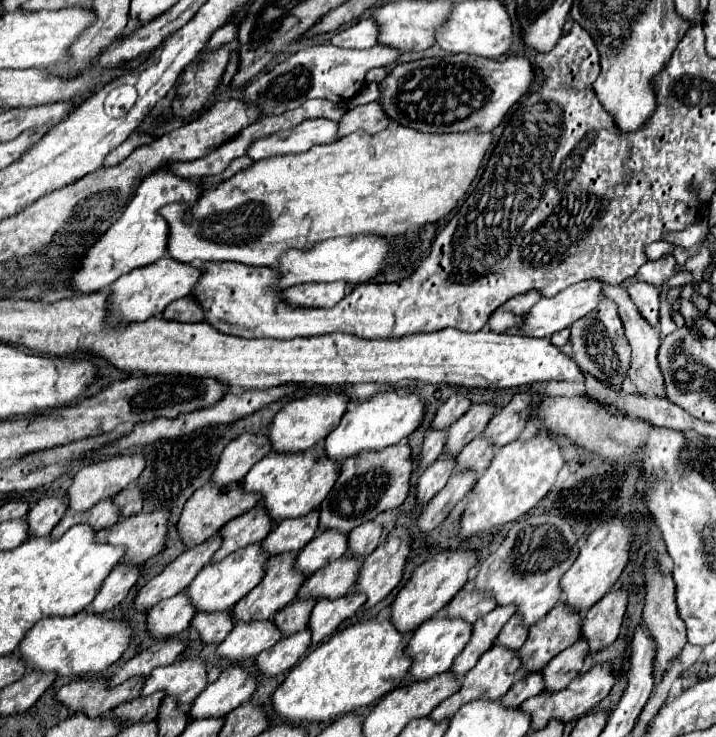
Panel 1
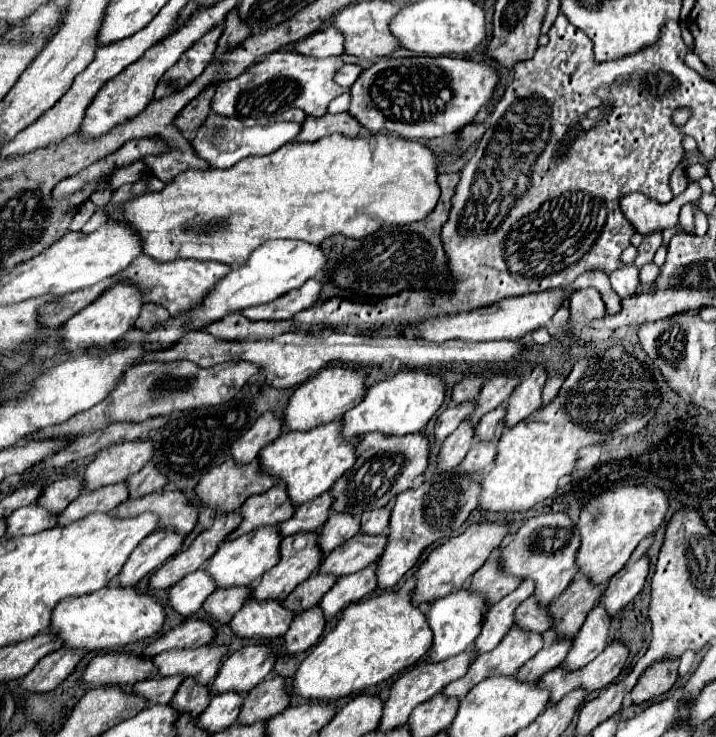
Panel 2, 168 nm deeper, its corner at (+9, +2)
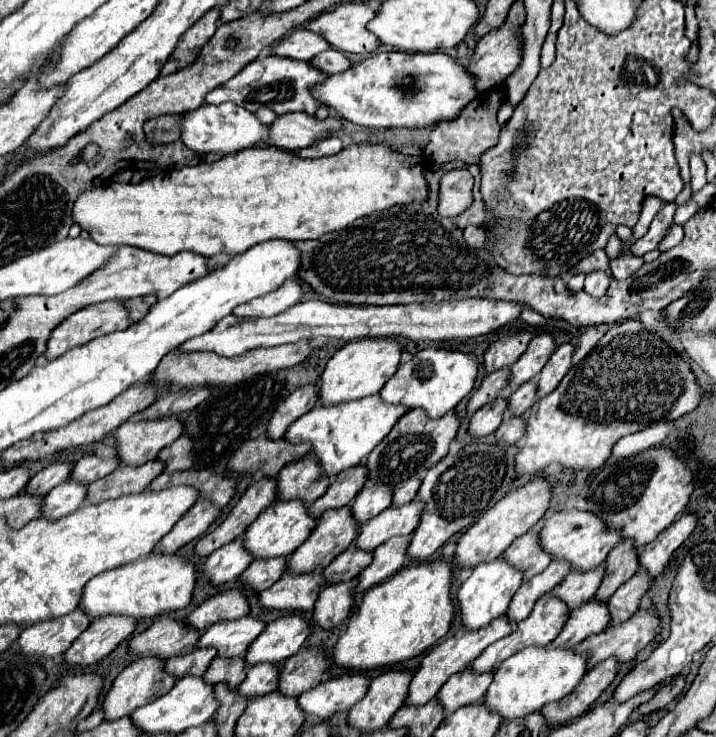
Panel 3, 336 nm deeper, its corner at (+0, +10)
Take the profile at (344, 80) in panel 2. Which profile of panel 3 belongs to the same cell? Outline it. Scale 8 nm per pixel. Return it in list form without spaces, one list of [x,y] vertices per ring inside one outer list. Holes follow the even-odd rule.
[[[339,50],[321,52],[321,56],[313,58],[313,64],[317,64],[317,68],[321,68],[327,74],[341,74],[353,66],[353,62]]]

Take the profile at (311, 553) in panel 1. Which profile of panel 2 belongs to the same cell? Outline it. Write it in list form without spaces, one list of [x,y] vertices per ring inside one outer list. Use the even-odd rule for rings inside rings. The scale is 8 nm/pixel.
[[[332,514],[322,526],[322,534],[320,534],[320,548],[324,556],[358,532],[360,532],[360,520],[356,516]]]

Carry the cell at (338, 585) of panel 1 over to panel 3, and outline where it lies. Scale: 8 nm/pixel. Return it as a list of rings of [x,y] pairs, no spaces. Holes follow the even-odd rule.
[[[413,500],[401,508],[387,508],[377,518],[371,518],[359,528],[359,534],[353,542],[357,550],[373,552],[373,548],[385,544],[395,536],[409,536],[417,528],[421,516],[421,502]]]

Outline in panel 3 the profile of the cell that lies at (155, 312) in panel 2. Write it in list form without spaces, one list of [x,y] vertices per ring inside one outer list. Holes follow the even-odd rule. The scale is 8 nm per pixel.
[[[139,296],[139,298],[127,300],[127,302],[125,302],[125,306],[129,308],[131,320],[133,320],[133,322],[137,322],[137,320],[141,320],[141,318],[149,312],[149,308],[151,308],[155,302],[157,302],[157,298],[155,298],[155,296]]]

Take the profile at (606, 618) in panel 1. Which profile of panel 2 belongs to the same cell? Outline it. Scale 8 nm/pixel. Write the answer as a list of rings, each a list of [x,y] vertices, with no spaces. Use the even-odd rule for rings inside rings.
[[[642,556],[636,562],[628,562],[608,584],[608,588],[604,590],[600,604],[612,612],[610,616],[616,616],[644,586],[646,576],[648,576],[648,566],[650,560],[648,556]]]

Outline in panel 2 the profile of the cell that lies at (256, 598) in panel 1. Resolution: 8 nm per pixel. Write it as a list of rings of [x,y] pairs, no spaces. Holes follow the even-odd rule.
[[[304,530],[304,532],[298,532],[294,536],[286,536],[282,540],[282,546],[280,546],[280,554],[282,554],[280,562],[262,576],[262,580],[256,588],[252,588],[252,598],[254,600],[268,600],[268,598],[284,600],[300,582],[310,578],[310,574],[316,572],[316,568],[320,566],[320,560],[322,560],[320,546],[316,544],[318,534],[320,532],[306,532]]]

